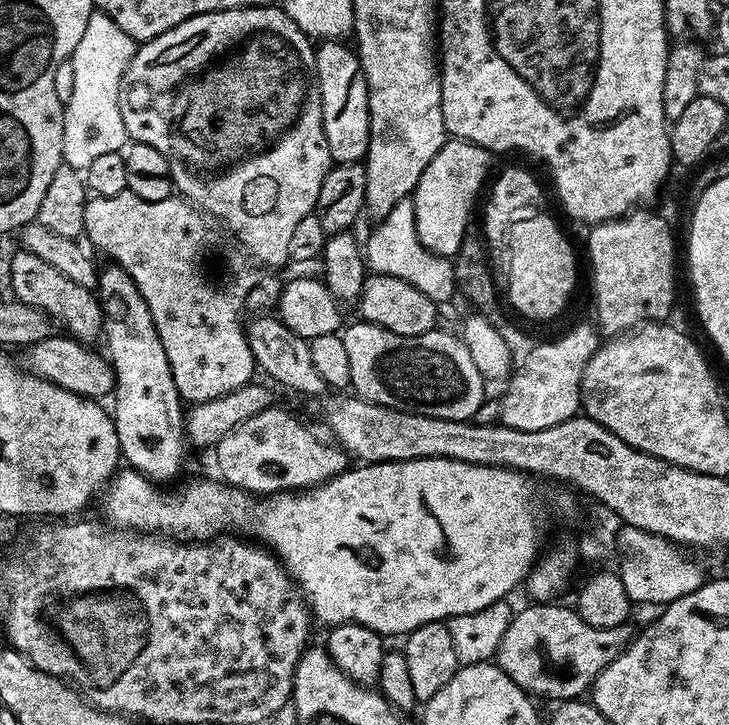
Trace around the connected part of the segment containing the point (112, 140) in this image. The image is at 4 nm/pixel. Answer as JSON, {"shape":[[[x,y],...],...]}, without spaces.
{"shape":[[[93,11],[82,42],[72,52],[74,94],[64,109],[64,155],[67,163],[86,169],[94,158],[121,151],[130,137],[120,113],[120,83],[124,71],[137,50],[137,41],[130,38],[105,12]]]}

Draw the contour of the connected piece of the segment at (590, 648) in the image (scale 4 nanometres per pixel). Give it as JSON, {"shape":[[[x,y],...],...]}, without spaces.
{"shape":[[[534,602],[528,608],[513,615],[512,622],[506,630],[497,649],[494,660],[498,668],[529,695],[546,696],[553,702],[579,699],[592,687],[599,673],[617,660],[627,649],[633,638],[632,626],[619,624],[616,627],[600,628],[591,626],[573,607],[560,605],[560,602]]]}

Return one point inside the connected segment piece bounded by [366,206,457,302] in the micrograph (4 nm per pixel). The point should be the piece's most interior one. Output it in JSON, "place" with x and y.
{"place":[397,251]}

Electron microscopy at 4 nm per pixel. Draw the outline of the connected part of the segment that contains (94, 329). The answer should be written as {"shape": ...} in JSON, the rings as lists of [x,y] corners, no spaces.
{"shape":[[[16,250],[12,256],[12,265],[8,268],[8,276],[12,279],[11,294],[17,301],[29,304],[36,308],[37,313],[53,316],[61,320],[68,329],[69,337],[80,342],[92,342],[102,332],[102,313],[97,293],[90,288],[78,286],[78,282],[70,282],[66,274],[62,274],[42,258],[33,252]]]}

